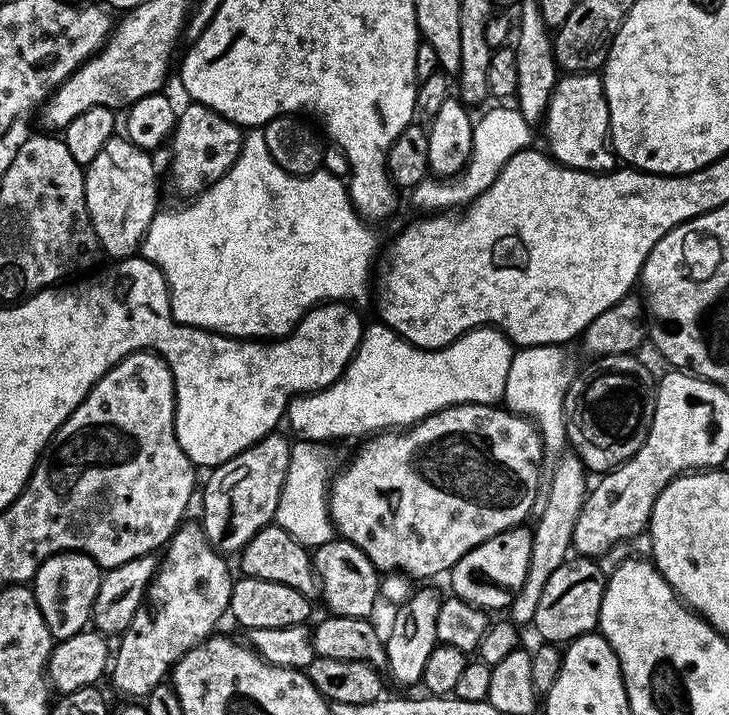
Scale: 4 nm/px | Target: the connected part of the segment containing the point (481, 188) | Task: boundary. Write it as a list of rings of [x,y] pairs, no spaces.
[[[514,106],[508,108],[492,108],[484,117],[475,121],[472,130],[472,158],[467,169],[455,178],[426,178],[415,189],[414,195],[420,199],[424,210],[452,210],[457,206],[467,205],[483,194],[498,178],[498,174],[506,166],[508,159],[514,154],[525,151],[532,140],[533,125],[522,118],[522,114]]]

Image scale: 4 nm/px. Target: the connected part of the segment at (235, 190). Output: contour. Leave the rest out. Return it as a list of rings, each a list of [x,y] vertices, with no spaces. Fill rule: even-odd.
[[[245,131],[242,150],[231,170],[218,183],[211,184],[205,192],[199,193],[193,200],[196,200],[193,204],[188,204],[177,212],[157,211],[155,218],[150,222],[142,245],[144,259],[160,269],[168,284],[168,299],[172,302],[172,316],[177,324],[189,324],[191,328],[207,328],[209,332],[220,332],[223,336],[246,340],[279,338],[287,336],[300,323],[300,319],[317,304],[356,302],[352,300],[360,300],[367,294],[368,275],[372,272],[372,259],[376,256],[376,236],[352,207],[352,199],[348,197],[345,181],[323,170],[311,172],[309,176],[290,175],[286,170],[282,170],[282,166],[278,166],[278,162],[274,162],[274,158],[270,158],[270,150],[266,150],[263,131]]]

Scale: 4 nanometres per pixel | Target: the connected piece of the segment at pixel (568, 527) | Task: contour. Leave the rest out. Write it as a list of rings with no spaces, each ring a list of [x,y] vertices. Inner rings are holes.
[[[564,454],[554,466],[553,482],[550,485],[549,498],[543,501],[539,509],[540,521],[532,528],[532,550],[530,552],[530,570],[526,572],[526,582],[522,582],[522,590],[512,599],[510,619],[517,626],[532,624],[534,610],[538,610],[538,601],[542,599],[542,589],[550,579],[550,574],[558,570],[573,551],[572,538],[574,526],[578,522],[578,514],[584,508],[584,499],[590,491],[589,473],[579,456]],[[544,507],[544,509],[542,509]]]

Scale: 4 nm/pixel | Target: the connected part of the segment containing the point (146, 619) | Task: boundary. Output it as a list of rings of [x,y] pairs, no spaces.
[[[189,522],[181,523],[180,527],[177,528],[175,534],[170,537],[166,547],[163,549],[162,555],[158,560],[158,567],[154,578],[148,583],[148,591],[144,598],[144,603],[141,604],[140,609],[134,614],[134,618],[130,618],[130,626],[126,626],[126,630],[120,633],[118,637],[118,643],[114,648],[114,659],[110,664],[110,680],[112,676],[112,684],[117,688],[118,691],[124,695],[124,698],[144,698],[150,690],[154,690],[154,686],[165,683],[166,677],[171,673],[172,668],[176,665],[181,658],[183,658],[187,652],[194,646],[198,646],[202,641],[208,639],[209,636],[213,635],[217,631],[216,623],[219,622],[223,616],[226,616],[228,612],[228,603],[230,602],[230,594],[232,593],[232,585],[234,583],[234,576],[228,573],[228,564],[223,555],[217,552],[215,548],[210,546],[210,542],[206,538],[203,527],[199,523],[188,524]]]

